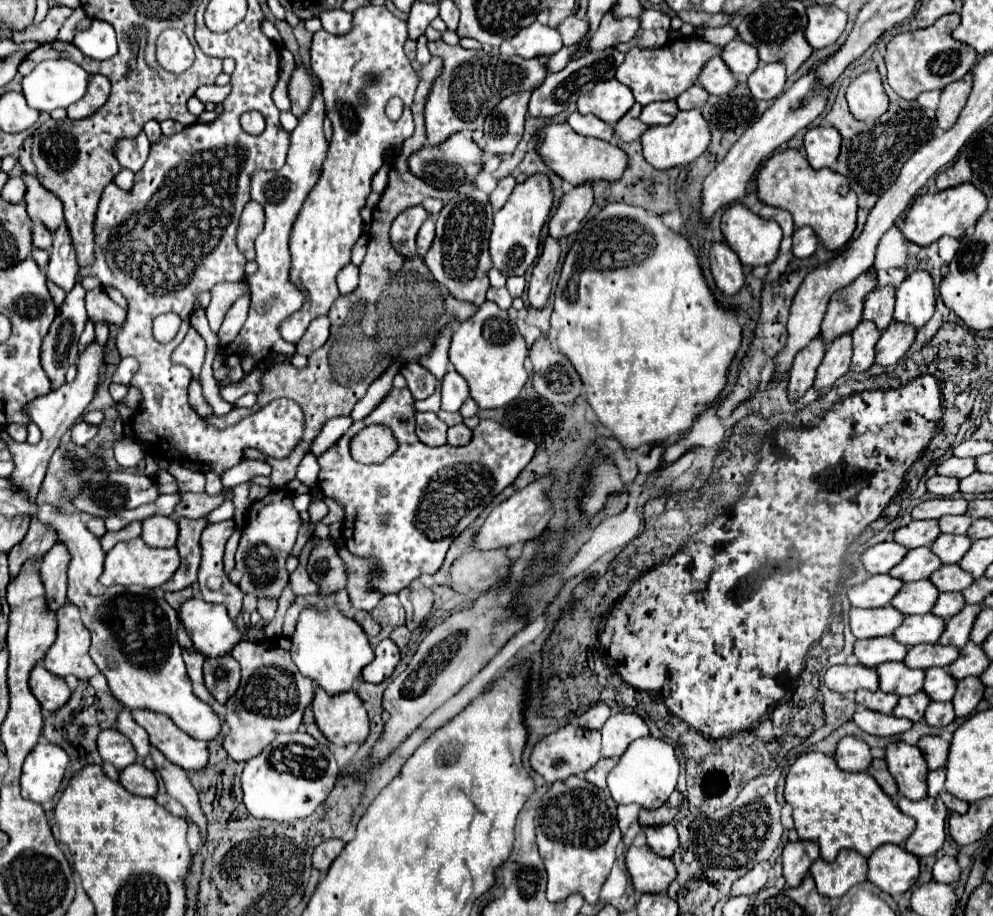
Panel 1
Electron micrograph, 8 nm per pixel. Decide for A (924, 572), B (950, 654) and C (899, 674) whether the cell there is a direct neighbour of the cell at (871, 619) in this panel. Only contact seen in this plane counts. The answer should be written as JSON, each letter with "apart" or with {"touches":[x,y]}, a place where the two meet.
{"A":"apart","B":"apart","C":"apart"}

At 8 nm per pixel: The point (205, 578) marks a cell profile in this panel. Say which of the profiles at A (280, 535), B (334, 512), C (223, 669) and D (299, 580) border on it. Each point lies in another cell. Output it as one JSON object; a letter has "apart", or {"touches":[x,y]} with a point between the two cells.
{"A":{"touches":[240,589]},"B":"apart","C":"apart","D":"apart"}

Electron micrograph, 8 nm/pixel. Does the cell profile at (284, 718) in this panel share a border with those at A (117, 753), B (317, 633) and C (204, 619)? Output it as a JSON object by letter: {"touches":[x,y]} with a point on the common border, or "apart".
{"A":"apart","B":{"touches":[297,667]},"C":{"touches":[235,645]}}

